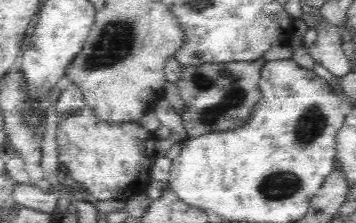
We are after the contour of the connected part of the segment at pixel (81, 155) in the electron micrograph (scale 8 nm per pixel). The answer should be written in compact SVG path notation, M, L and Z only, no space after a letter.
M87 104L65 112L59 116L58 120L59 123L55 129L58 163L67 169L69 177L77 183L86 198L94 201L109 201L109 199L120 198L121 201L127 202L137 194L144 194L146 186L150 182L150 165L156 158L155 142L157 138L154 132L147 131L137 120L103 121L95 116L94 110Z

